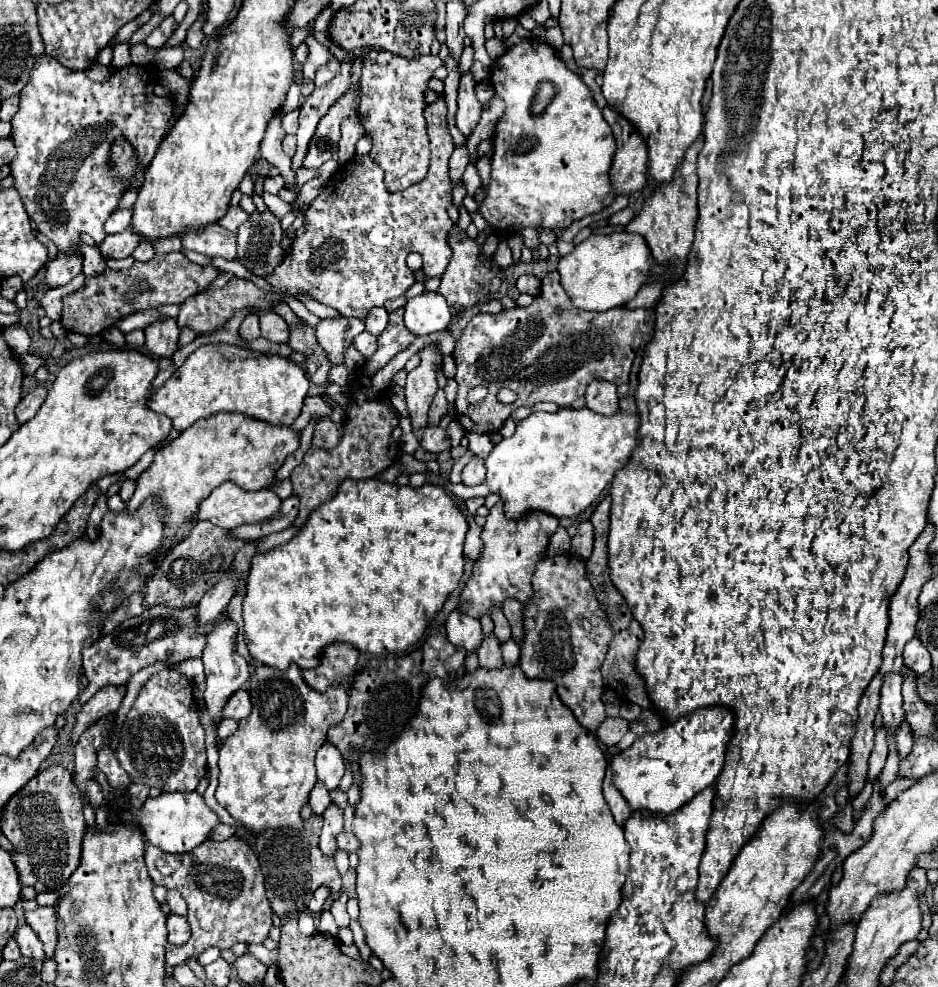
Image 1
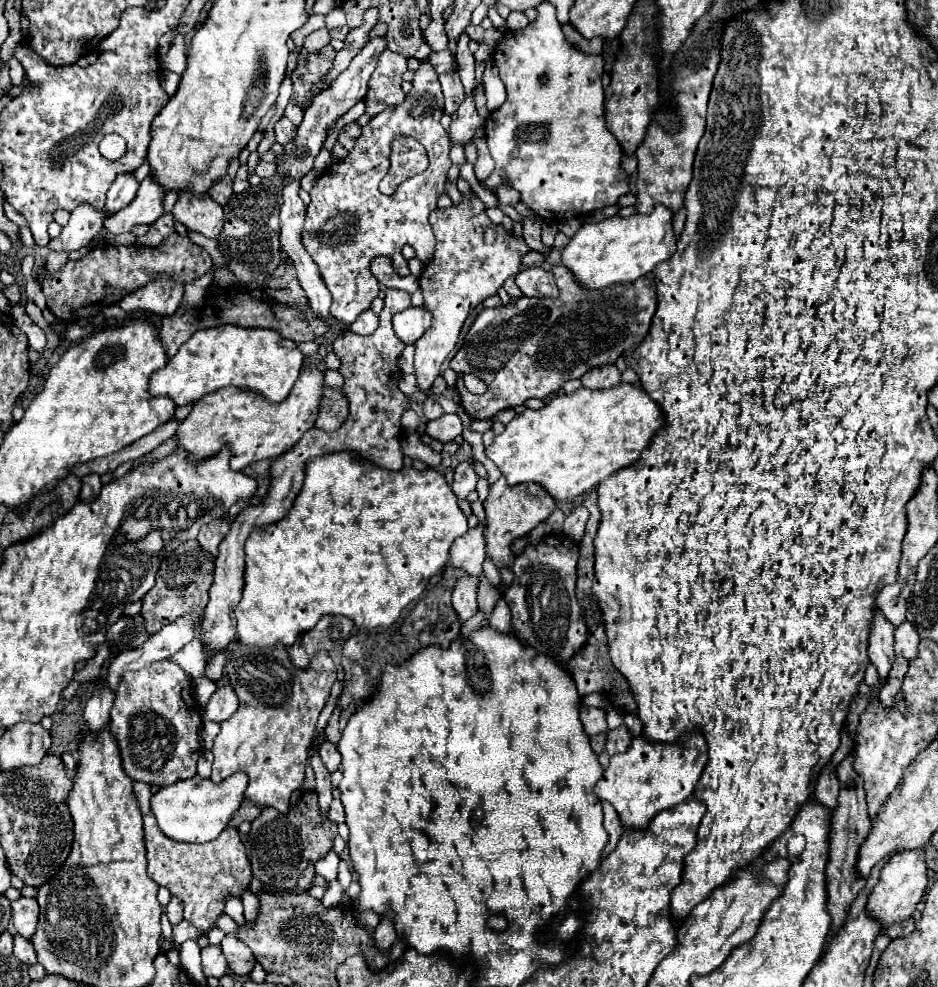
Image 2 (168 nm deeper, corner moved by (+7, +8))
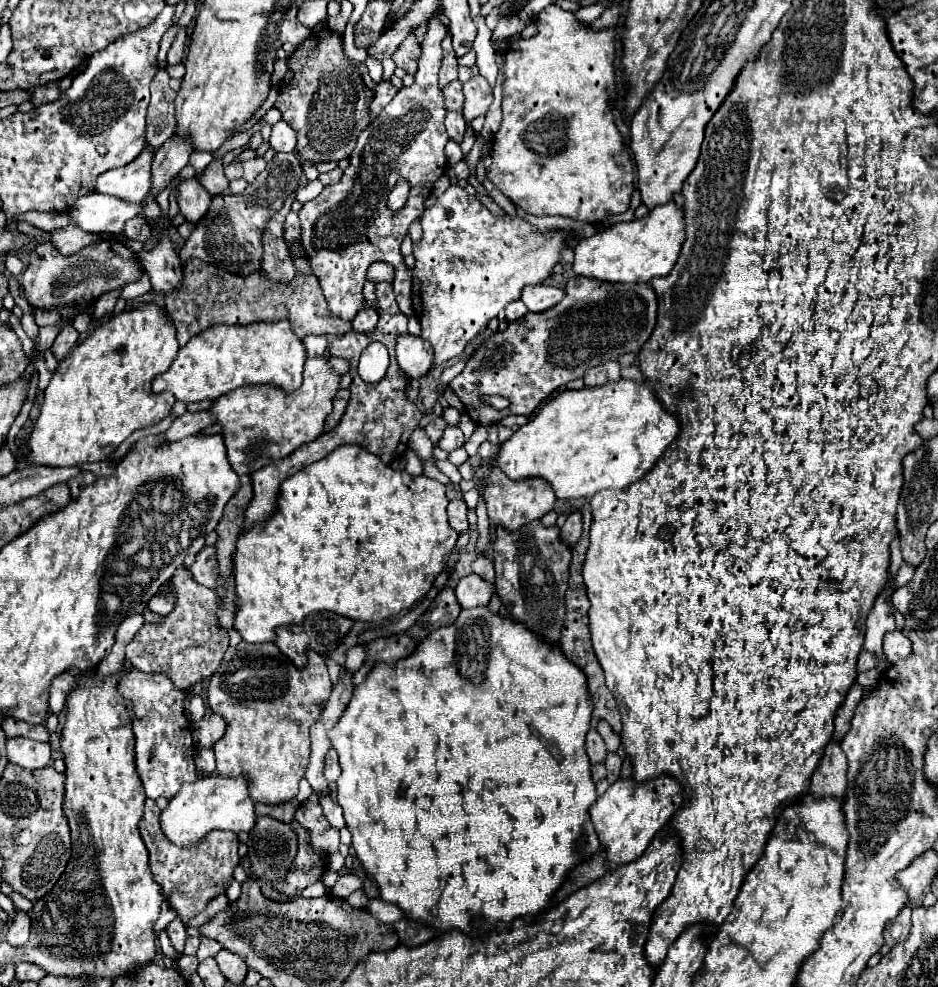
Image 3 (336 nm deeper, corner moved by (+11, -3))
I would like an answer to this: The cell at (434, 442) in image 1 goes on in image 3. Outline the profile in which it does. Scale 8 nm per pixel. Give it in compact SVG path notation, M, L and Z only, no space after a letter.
M448 426L448 428L444 430L438 446L440 446L442 450L446 450L446 452L452 452L452 450L460 448L460 446L464 444L464 440L466 440L466 438L464 438L464 434L462 434L462 430L460 430L458 426Z

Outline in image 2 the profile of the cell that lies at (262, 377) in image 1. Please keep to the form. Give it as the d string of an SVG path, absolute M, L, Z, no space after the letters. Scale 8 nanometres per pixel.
M220 325L196 331L168 361L166 367L152 373L150 393L168 395L180 407L196 403L206 393L218 391L226 385L252 389L268 401L284 401L294 387L304 365L304 353L290 339L280 337L274 329L246 329L236 325Z

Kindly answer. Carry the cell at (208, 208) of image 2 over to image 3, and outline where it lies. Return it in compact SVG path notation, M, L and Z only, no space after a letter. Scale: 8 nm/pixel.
M190 178L178 186L178 206L186 222L200 222L206 216L210 204L212 198L208 196L208 192L204 192L202 184L196 178Z

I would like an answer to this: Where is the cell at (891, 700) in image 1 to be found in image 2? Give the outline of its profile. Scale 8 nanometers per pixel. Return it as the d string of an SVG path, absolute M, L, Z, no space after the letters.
M874 609L874 619L868 639L868 657L876 665L882 679L888 677L888 671L894 663L894 625L880 617L880 611Z

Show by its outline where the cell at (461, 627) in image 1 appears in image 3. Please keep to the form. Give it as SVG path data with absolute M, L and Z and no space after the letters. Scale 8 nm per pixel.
M470 574L460 578L458 586L456 586L456 598L460 602L462 608L476 608L476 606L484 606L490 602L494 594L494 586L484 582L480 576Z

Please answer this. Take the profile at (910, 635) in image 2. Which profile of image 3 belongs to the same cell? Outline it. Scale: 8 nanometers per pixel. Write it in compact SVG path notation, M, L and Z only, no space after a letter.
M902 630L888 632L888 636L884 636L884 654L892 664L908 658L912 654L912 644L908 636Z

